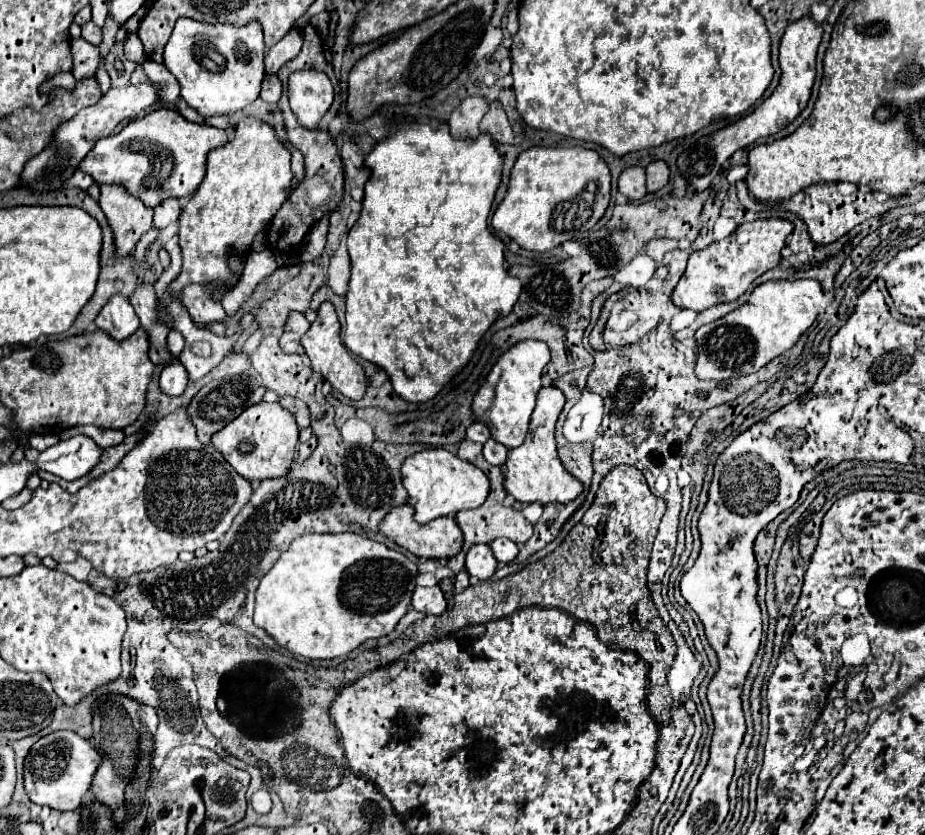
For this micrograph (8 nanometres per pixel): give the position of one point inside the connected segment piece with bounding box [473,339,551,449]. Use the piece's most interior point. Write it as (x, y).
(505, 403)

